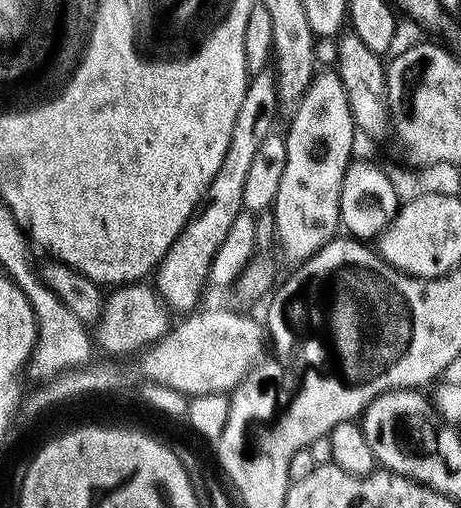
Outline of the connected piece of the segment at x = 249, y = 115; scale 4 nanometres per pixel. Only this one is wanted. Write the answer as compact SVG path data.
M268 68L250 75L245 97L241 100L241 109L237 111L237 121L233 123L233 136L229 136L229 149L225 151L225 160L221 160L221 168L217 168L217 176L213 176L209 188L203 194L199 209L185 224L177 240L173 240L154 271L153 285L159 291L168 311L191 312L200 305L199 297L203 294L203 286L208 285L207 277L213 264L213 256L217 256L221 240L225 240L225 235L229 233L229 224L233 224L233 220L237 220L237 216L244 213L243 197L249 167L259 145L276 129L275 113L279 109L281 103L274 69Z

